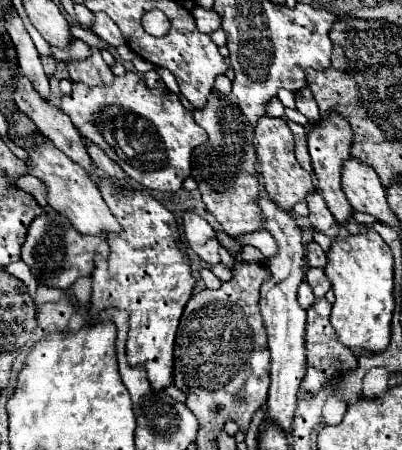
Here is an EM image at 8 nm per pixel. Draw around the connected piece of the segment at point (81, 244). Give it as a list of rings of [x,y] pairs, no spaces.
[[[46,211],[36,217],[28,229],[28,237],[22,245],[22,261],[32,269],[38,283],[70,289],[78,277],[88,277],[94,271],[94,255],[108,255],[108,243],[104,237],[82,235],[74,229],[74,225],[56,211]]]

